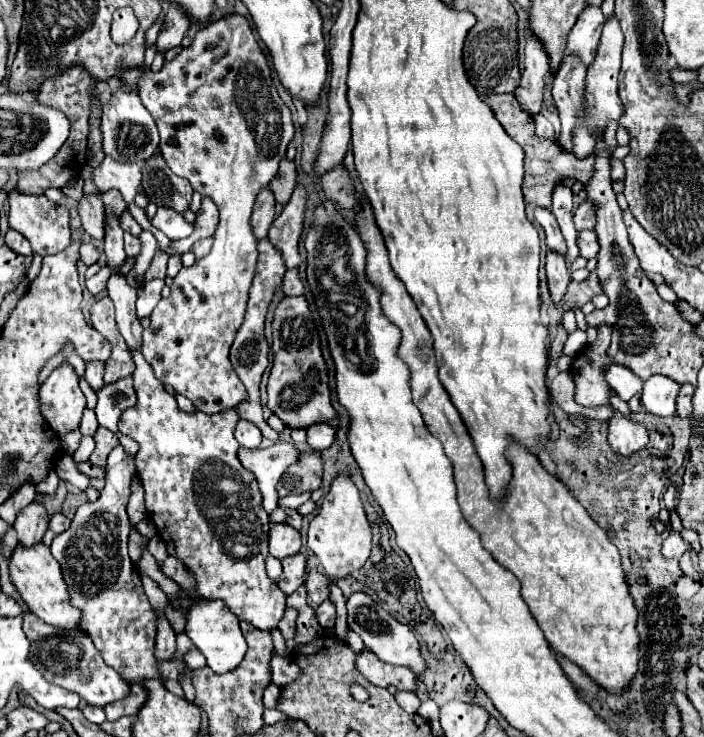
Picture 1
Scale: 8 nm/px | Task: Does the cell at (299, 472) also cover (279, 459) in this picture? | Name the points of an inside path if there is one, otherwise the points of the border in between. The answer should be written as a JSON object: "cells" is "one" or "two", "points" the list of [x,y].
{"cells":"two","points":[[279,498],[276,487],[280,477],[290,465],[296,463],[300,458],[301,452]]}

